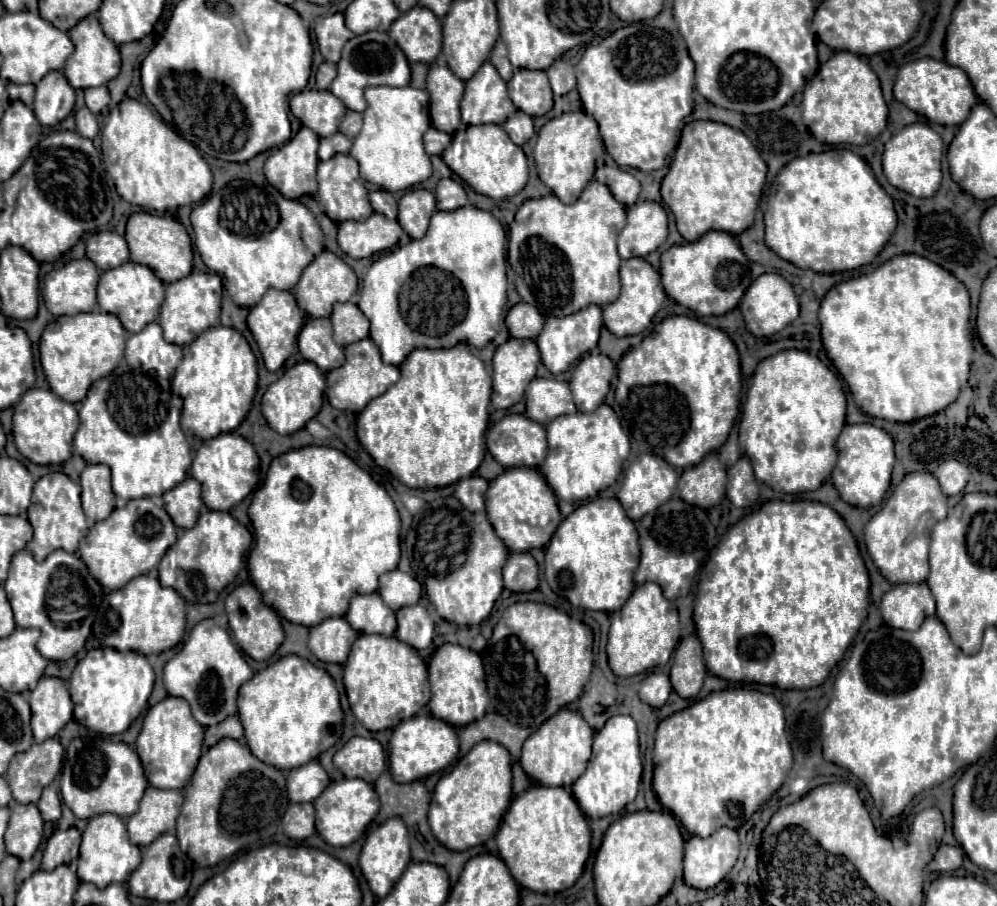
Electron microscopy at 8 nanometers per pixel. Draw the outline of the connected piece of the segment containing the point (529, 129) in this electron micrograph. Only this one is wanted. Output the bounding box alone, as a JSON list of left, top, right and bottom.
[504,112,534,146]

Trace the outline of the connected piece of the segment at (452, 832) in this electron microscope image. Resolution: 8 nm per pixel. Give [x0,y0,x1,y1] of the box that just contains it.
[428,740,512,852]

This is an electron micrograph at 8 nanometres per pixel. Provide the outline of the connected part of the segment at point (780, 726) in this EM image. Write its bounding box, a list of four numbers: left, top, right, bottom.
[654,690,792,836]

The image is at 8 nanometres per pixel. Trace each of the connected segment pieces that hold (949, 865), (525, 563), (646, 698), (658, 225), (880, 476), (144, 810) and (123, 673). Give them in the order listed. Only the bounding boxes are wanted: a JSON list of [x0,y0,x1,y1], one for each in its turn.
[[928,844,964,872],[502,552,538,592],[640,674,672,708],[618,202,668,258],[830,424,894,508],[126,786,184,848],[70,648,154,734]]

